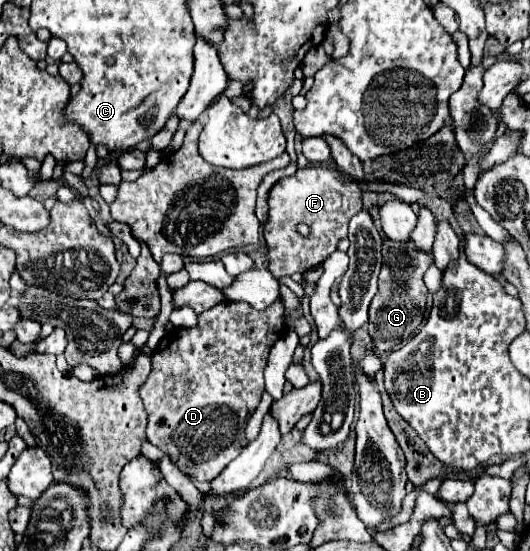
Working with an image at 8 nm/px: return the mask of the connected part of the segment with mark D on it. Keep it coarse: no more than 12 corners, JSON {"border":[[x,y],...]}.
{"border":[[283,300],[173,328],[147,440],[211,482],[245,448]]}

